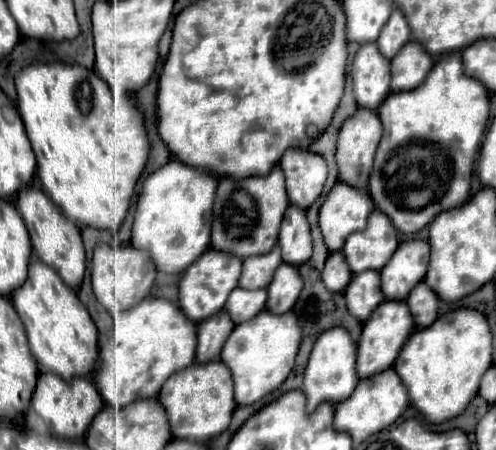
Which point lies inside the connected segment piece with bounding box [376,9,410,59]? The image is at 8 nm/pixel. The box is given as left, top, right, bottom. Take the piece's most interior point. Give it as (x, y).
(396, 33)

